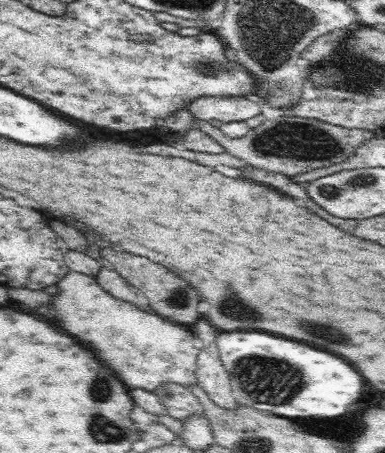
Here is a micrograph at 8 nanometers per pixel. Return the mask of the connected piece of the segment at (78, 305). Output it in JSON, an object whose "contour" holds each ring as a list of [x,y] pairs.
{"contour":[[[73,270],[58,282],[60,295],[48,307],[50,317],[62,319],[60,325],[70,335],[90,345],[96,355],[118,373],[128,389],[154,391],[164,383],[190,388],[196,381],[196,361],[201,349],[192,345],[194,333],[182,324],[163,318],[156,311],[142,311],[130,302],[112,297],[94,276]]]}

